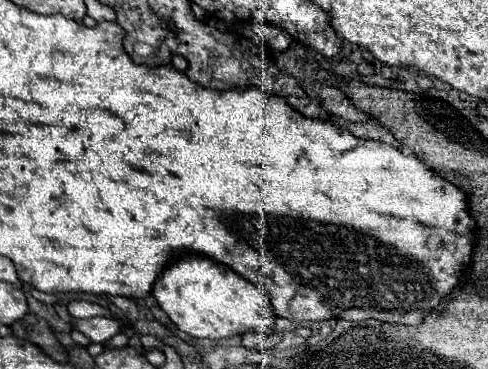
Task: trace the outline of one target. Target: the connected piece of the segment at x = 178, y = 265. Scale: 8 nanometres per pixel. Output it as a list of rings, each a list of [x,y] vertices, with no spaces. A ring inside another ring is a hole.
[[[184,254],[174,258],[164,268],[152,296],[176,328],[192,338],[228,340],[246,332],[268,332],[276,322],[272,302],[262,288],[204,256]]]

